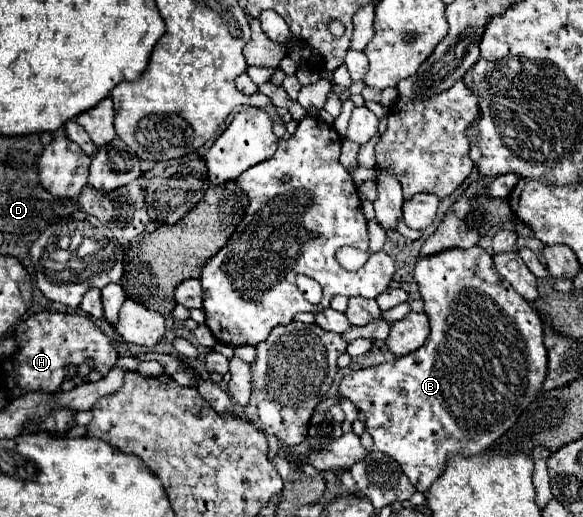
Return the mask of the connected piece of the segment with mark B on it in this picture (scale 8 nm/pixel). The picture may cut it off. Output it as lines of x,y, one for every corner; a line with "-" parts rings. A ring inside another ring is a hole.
454,248
420,256
414,280
420,286
424,312
432,326
428,340
412,354
344,376
340,396
350,398
366,416
366,428
374,438
374,448
390,454
402,466
414,488
424,492
442,474
450,452
464,456
478,454
518,420
546,378
546,348
538,312
498,274
492,256
484,248

